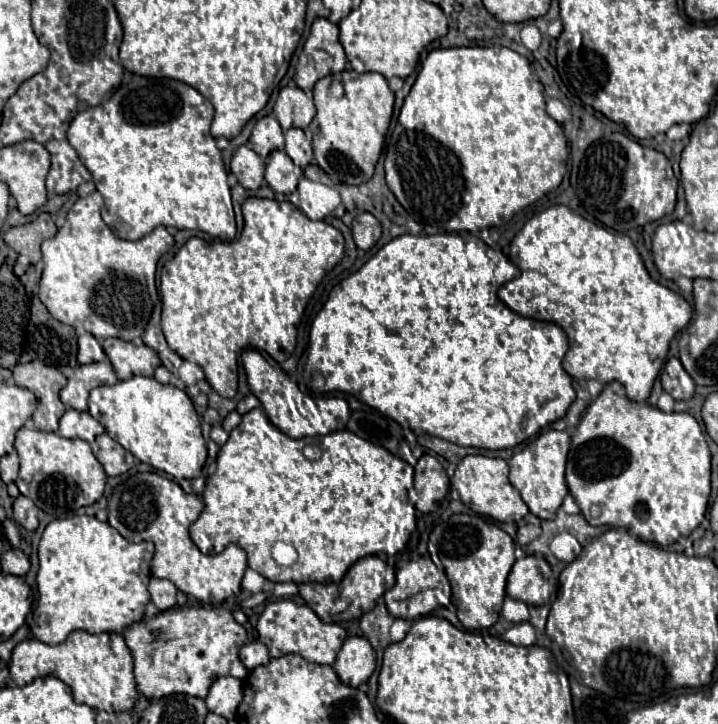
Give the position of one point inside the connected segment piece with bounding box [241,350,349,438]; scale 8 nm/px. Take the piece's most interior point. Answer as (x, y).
(296, 414)

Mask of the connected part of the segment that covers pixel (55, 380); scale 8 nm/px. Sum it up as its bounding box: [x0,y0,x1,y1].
[13,362,67,432]

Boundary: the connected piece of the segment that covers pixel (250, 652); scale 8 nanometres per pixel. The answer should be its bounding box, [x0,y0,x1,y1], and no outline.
[239,640,271,670]

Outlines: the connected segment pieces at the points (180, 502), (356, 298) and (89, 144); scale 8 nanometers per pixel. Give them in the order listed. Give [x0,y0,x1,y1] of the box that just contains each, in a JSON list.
[[109,472,247,604],[303,232,575,450],[67,76,237,240]]

